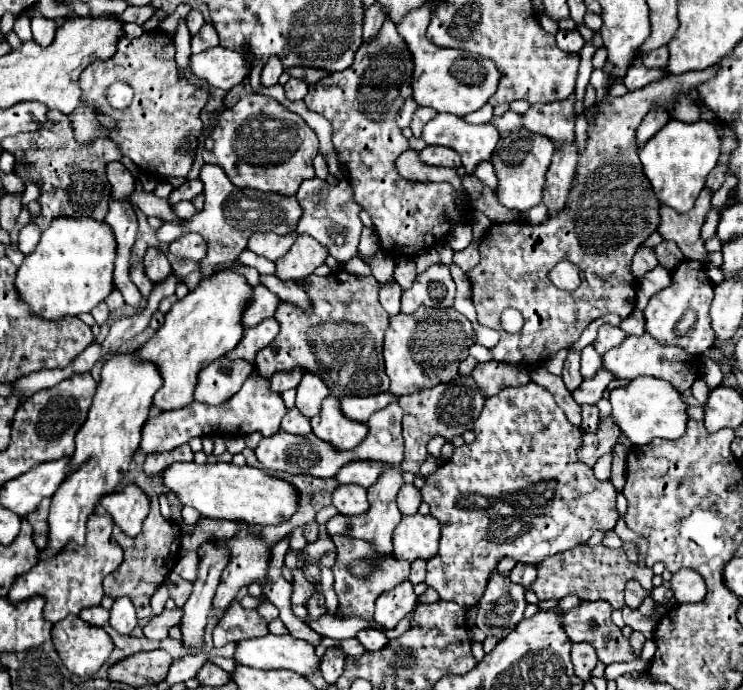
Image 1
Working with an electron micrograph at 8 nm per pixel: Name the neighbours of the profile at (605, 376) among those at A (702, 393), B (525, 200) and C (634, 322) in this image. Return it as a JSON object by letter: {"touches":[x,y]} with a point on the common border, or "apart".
{"A":"apart","B":"apart","C":"apart"}

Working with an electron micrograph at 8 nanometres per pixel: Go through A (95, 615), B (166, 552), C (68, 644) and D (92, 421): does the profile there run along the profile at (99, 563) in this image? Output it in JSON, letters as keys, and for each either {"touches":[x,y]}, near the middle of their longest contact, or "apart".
{"A":{"touches":[88,606]},"B":{"touches":[120,563]},"C":{"touches":[66,616]},"D":{"touches":[70,541]}}

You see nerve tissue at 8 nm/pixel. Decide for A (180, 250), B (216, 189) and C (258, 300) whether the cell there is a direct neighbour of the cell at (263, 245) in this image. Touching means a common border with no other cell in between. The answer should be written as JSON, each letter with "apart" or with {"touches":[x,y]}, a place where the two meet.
{"A":"apart","B":{"touches":[268,231]},"C":"apart"}

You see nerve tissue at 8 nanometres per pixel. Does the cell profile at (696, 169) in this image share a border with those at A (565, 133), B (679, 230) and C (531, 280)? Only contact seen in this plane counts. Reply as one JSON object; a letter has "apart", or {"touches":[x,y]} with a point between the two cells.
{"A":"apart","B":{"touches":[684,212]},"C":{"touches":[646,177]}}

